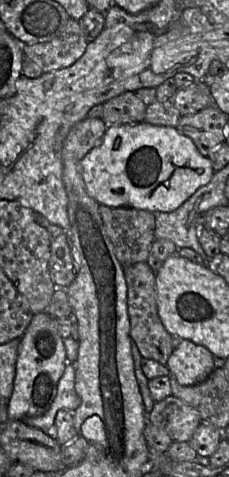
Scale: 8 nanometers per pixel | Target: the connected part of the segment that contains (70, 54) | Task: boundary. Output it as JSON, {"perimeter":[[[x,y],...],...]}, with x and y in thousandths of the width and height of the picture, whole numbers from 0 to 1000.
{"perimeter":[[[306,36],[275,65],[231,84],[96,94],[96,107],[114,124],[205,153],[319,136],[371,111],[384,90],[349,46]]]}

